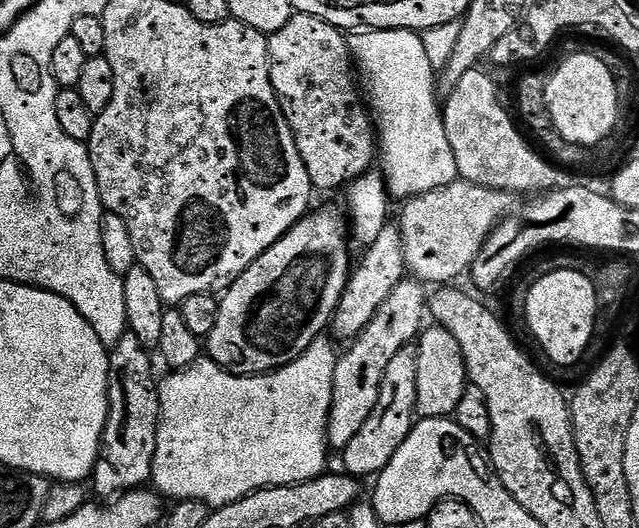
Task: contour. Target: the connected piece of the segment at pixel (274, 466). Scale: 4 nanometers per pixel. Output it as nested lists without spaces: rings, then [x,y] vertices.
[[[316,344],[302,352],[298,360],[269,374],[232,374],[207,356],[184,369],[173,369],[169,378],[158,386],[160,427],[152,465],[156,493],[167,495],[168,486],[164,482],[177,482],[192,490],[220,490],[224,482],[236,482],[235,497],[244,498],[267,486],[293,486],[320,477],[330,455],[326,415],[334,392],[335,367],[336,358],[328,355],[322,344]]]

